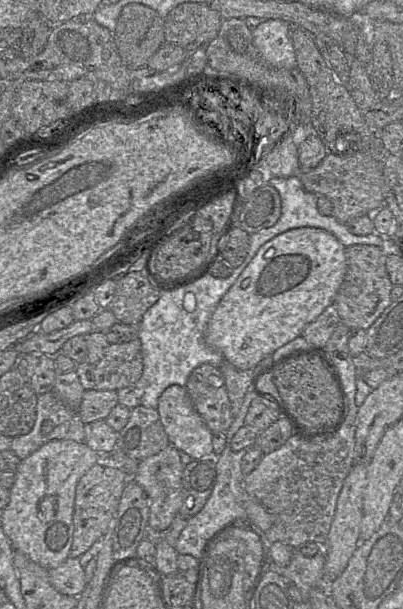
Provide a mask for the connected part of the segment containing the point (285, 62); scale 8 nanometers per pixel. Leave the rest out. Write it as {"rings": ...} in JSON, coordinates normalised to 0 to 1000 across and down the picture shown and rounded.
{"rings":[[[663,31],[625,49],[628,72],[667,107],[705,113],[734,110],[722,43],[700,31]]]}

